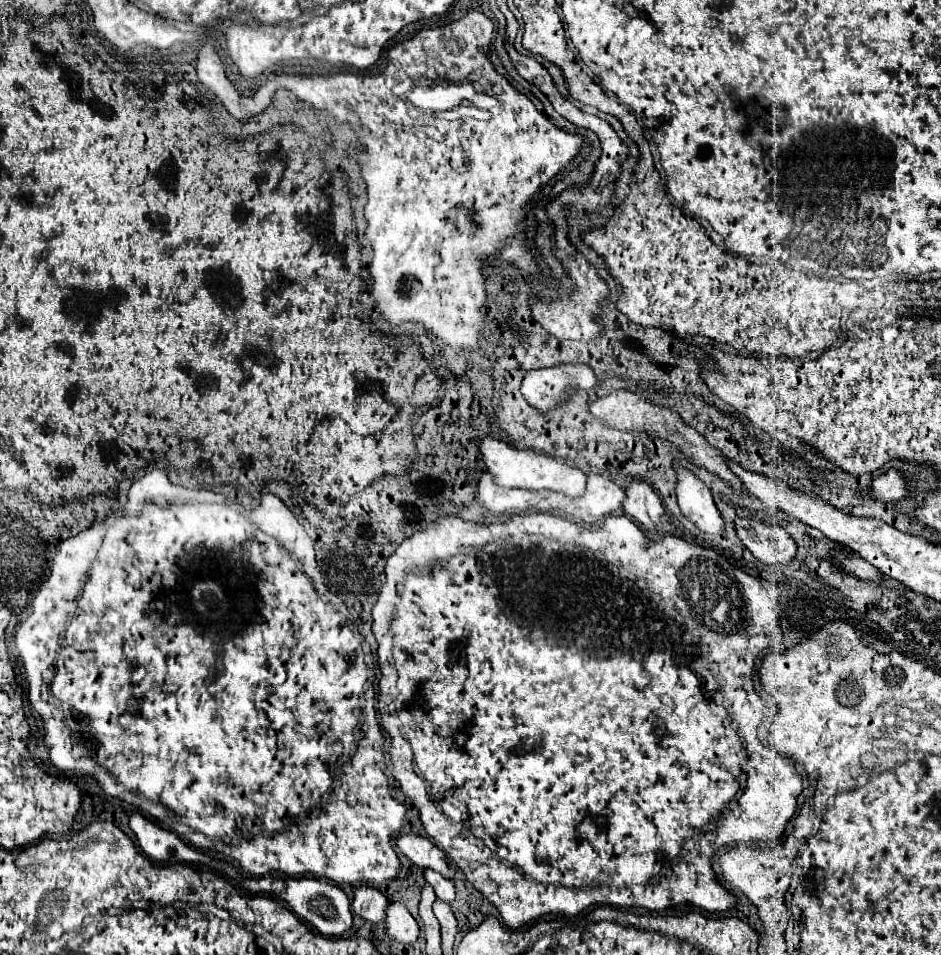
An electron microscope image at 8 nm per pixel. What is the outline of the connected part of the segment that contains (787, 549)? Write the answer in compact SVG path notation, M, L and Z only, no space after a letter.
M736 519L736 533L764 565L786 565L796 557L796 543L780 525Z

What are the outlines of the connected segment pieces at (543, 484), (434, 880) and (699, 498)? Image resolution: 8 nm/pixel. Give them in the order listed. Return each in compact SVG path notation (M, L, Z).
M484 439L480 443L480 451L484 455L486 471L494 477L494 483L500 487L518 487L518 489L530 489L530 491L554 491L562 493L564 497L578 499L584 495L586 475L578 469L572 469L548 455L540 455L534 451L520 451L514 449L502 441L496 439Z
M424 871L424 879L426 879L426 883L432 885L436 897L442 899L444 903L452 903L456 899L454 883L448 881L448 879L444 879L440 873L436 873L436 871Z
M678 469L676 497L684 517L690 519L700 531L708 535L724 533L724 521L712 499L710 489L704 483L700 483L690 471Z

